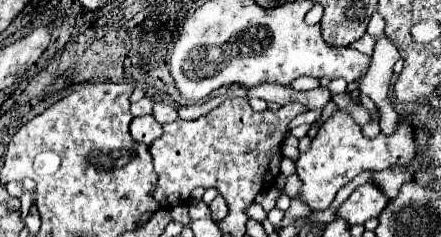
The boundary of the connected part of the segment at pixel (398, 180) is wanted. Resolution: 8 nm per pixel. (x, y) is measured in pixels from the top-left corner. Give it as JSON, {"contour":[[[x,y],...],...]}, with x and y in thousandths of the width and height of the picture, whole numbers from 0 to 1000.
{"contour":[[[921,692],[921,700],[902,700],[902,709],[853,726],[844,768],[866,785],[866,810],[875,810],[875,827],[884,827],[893,844],[902,827],[902,810],[907,810],[912,776],[939,751],[934,734],[939,734],[939,709],[930,709],[930,692]]]}

